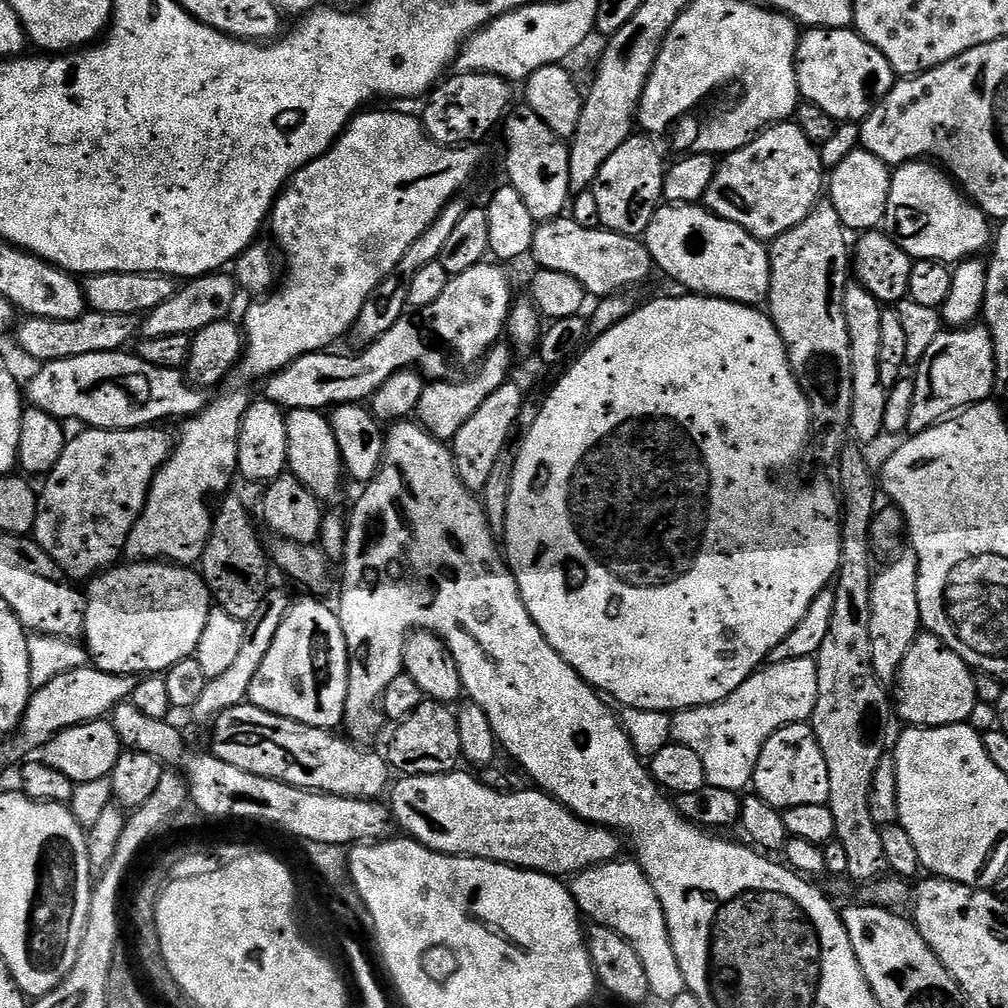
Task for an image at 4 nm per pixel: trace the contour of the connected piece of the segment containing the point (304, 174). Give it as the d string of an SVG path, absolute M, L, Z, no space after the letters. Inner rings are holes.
M361 111L353 116L348 121L348 127L341 132L339 138L333 142L328 151L323 152L318 159L311 160L306 167L299 168L296 175L285 184L283 192L276 199L276 205L272 207L270 229L272 228L277 242L280 243L281 250L284 251L284 260L288 263L288 273L285 276L283 273L282 283L275 291L257 299L260 300L257 304L250 305L248 313L245 314L244 320L242 319L244 354L240 357L238 376L240 372L240 376L244 380L261 379L260 381L263 381L269 376L275 376L286 366L290 366L292 360L302 358L311 352L323 352L331 349L335 345L332 344L335 340L340 340L343 336L345 339L351 333L352 327L356 325L358 314L362 314L362 306L372 297L374 290L378 290L378 286L392 273L394 266L398 266L398 262L402 262L402 254L406 254L406 250L410 250L410 246L414 246L414 242L418 242L418 238L422 238L422 234L426 234L426 230L438 219L446 205L463 193L460 191L467 186L468 179L479 170L480 163L484 160L483 154L476 146L435 144L433 140L428 138L423 123L417 117L415 120L414 117L407 116L404 112L368 111Z

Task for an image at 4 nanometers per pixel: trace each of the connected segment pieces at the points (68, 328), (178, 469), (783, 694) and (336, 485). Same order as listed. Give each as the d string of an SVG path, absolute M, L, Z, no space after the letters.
M88 310L84 315L73 320L51 320L33 316L23 322L24 325L21 323L15 329L14 337L16 336L17 342L20 343L21 350L30 359L40 360L39 362L62 358L82 358L82 354L118 352L127 349L128 343L132 339L135 341L138 336L137 317L126 314L102 314Z
M224 392L197 416L183 421L184 433L175 441L172 455L157 470L144 512L126 538L123 555L129 561L196 566L203 560L214 519L208 496L227 493L232 479L237 479L238 438L249 403L250 396L244 392Z
M790 658L790 662L765 663L725 700L701 708L685 708L672 716L673 741L690 746L706 770L713 788L745 791L752 782L762 746L778 730L811 721L818 698L818 670L813 658Z
M291 410L286 415L287 471L306 486L322 502L332 500L340 492L340 476L345 475L338 438L334 438L331 419L321 410Z

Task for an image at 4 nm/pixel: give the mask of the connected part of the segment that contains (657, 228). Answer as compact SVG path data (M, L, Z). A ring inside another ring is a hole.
M665 203L654 214L650 226L642 237L653 265L660 268L672 280L681 284L681 289L697 296L715 296L717 300L729 300L735 304L760 306L768 299L770 290L769 249L755 240L742 226L726 218L716 216L700 204Z

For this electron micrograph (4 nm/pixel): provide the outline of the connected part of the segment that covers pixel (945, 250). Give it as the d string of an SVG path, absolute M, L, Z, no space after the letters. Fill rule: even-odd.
M912 161L899 165L891 180L890 198L887 204L885 223L896 244L913 260L934 260L947 264L961 263L979 255L980 250L989 247L992 240L992 226L989 217L959 190L947 173L927 161Z

